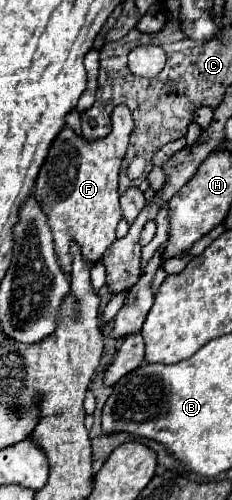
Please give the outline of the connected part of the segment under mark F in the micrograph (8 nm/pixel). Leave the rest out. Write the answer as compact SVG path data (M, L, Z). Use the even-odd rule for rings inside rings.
M117 106L111 114L113 130L107 138L87 142L75 136L75 132L67 126L55 138L49 156L39 172L35 186L35 200L47 216L49 228L53 232L55 256L61 270L69 276L69 266L73 264L73 256L69 252L71 242L81 246L81 254L89 266L97 264L109 246L117 240L115 228L121 220L119 208L119 170L121 160L125 158L129 134L133 130L133 116L127 106Z

